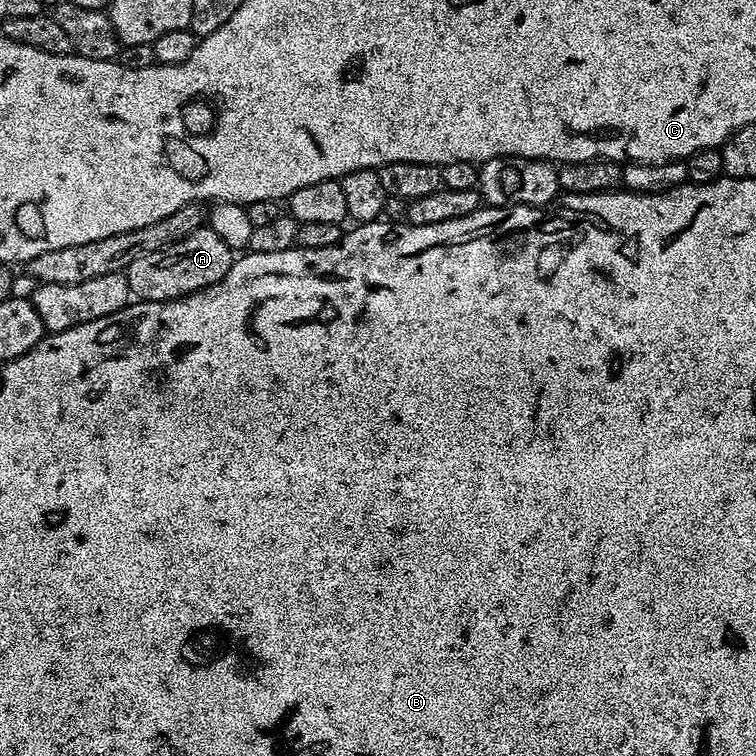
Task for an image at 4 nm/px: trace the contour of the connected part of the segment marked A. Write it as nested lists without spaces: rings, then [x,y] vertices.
[[[207,226],[153,252],[143,252],[126,270],[133,297],[142,300],[177,300],[203,288],[209,288],[228,273],[234,262],[234,250]]]

